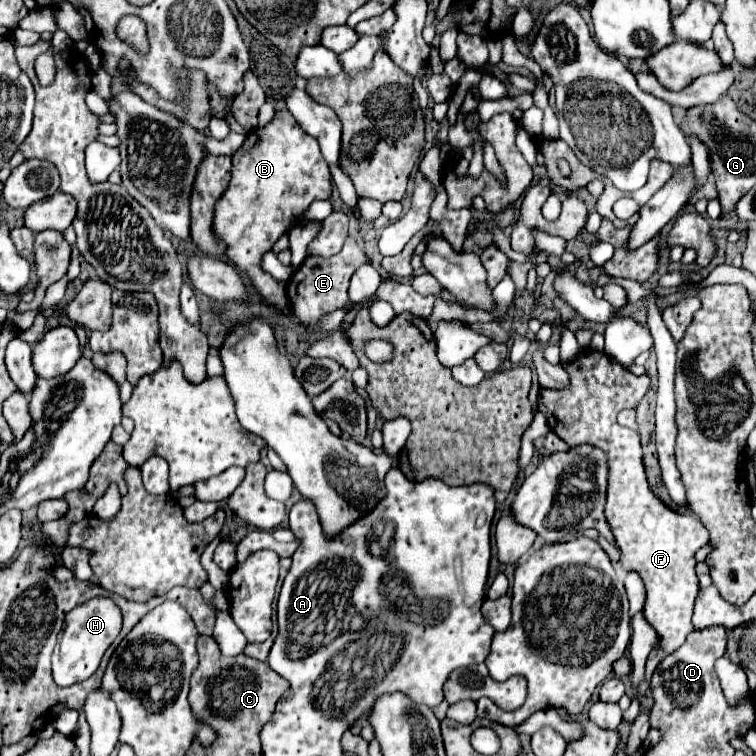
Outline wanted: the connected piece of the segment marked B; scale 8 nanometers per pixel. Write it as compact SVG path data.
M288 110L276 112L274 120L266 124L264 128L256 128L250 132L244 140L244 148L234 152L232 156L232 178L226 188L226 192L220 196L218 204L214 206L214 238L222 240L226 244L226 256L234 262L234 266L248 276L256 292L262 296L262 300L284 314L288 308L288 296L286 286L278 284L268 272L262 272L262 256L272 250L274 242L288 234L294 226L298 226L298 220L304 218L304 212L314 200L330 200L332 196L332 178L328 172L328 164L320 154L316 138L306 134L300 124L294 120L294 116Z

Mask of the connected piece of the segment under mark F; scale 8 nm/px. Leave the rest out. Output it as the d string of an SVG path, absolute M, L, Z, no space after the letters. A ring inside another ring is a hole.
M584 350L572 364L564 366L570 372L570 386L564 390L546 390L540 388L538 392L538 410L546 416L548 426L570 446L578 444L592 444L608 452L608 502L606 502L606 520L614 532L614 538L620 548L620 566L624 572L638 572L640 578L646 584L646 604L644 604L644 618L652 624L660 638L660 646L664 646L666 654L674 652L678 646L684 644L686 636L694 630L690 618L692 618L692 608L694 608L694 598L698 594L698 578L694 572L696 560L694 554L708 544L708 532L702 526L702 522L696 516L682 516L666 508L648 488L644 466L642 466L642 448L640 448L640 436L634 430L628 430L616 422L616 414L624 408L636 408L642 396L646 394L650 386L650 378L644 376L634 376L630 374L624 366L620 366L616 360L612 360L606 354L598 354L592 350Z

